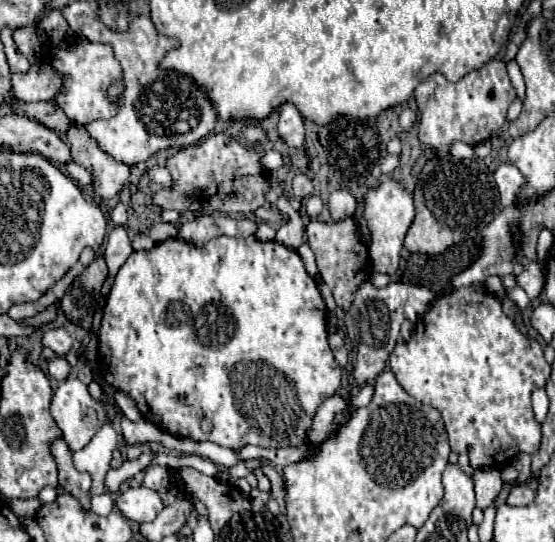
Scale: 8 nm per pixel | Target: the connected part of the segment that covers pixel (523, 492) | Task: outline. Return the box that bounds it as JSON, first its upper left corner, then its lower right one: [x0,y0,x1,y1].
[505,485,535,505]

